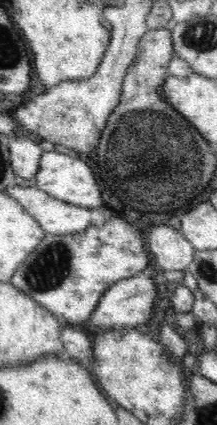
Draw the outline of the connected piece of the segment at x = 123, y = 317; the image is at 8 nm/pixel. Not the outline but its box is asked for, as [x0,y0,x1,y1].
[87,273,157,329]

